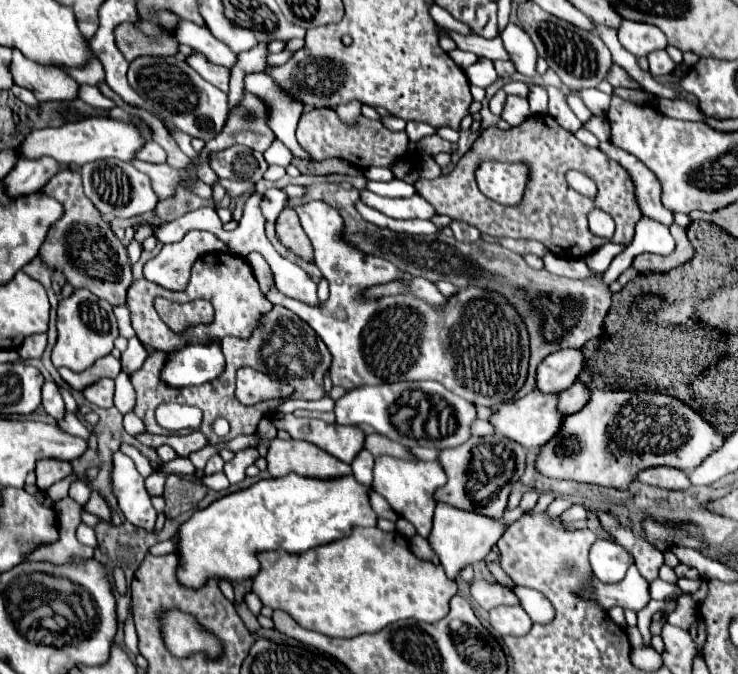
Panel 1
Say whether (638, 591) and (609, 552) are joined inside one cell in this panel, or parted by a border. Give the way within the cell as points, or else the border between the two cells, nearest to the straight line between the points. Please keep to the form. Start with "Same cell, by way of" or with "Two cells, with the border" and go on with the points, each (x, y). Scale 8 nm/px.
Two cells, with the border (593, 577), (596, 577), (601, 583), (613, 584), (624, 578), (628, 568), (635, 565)

